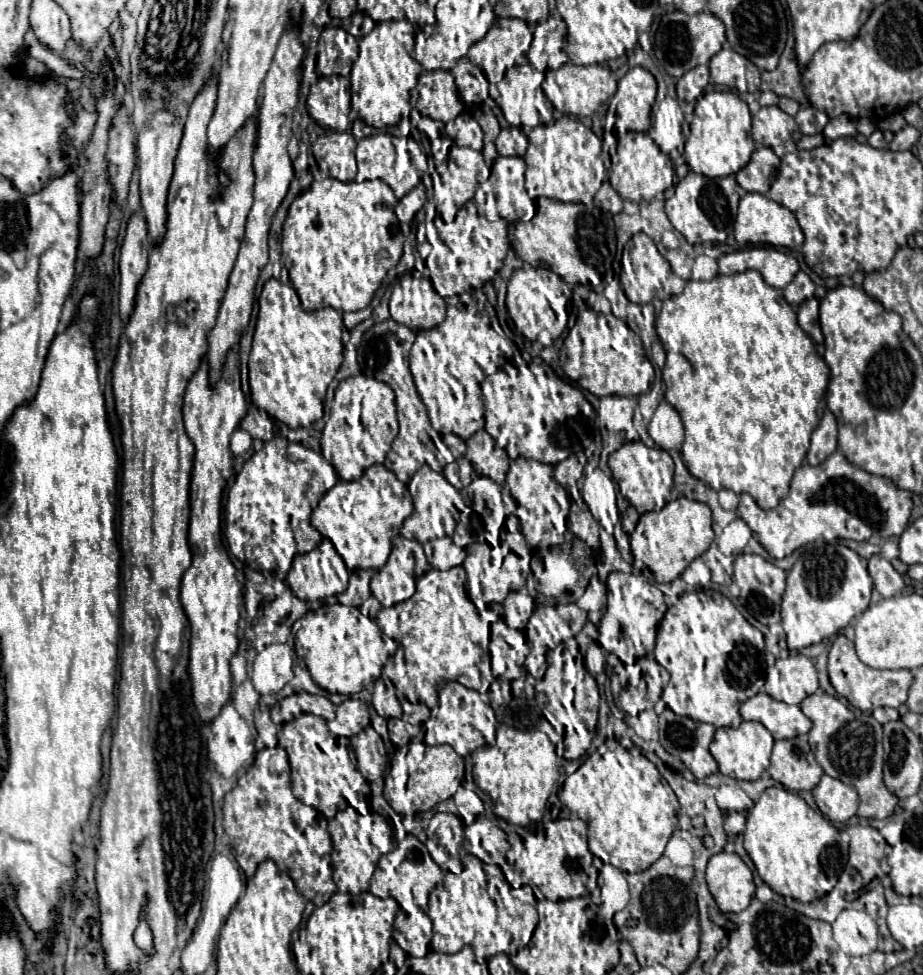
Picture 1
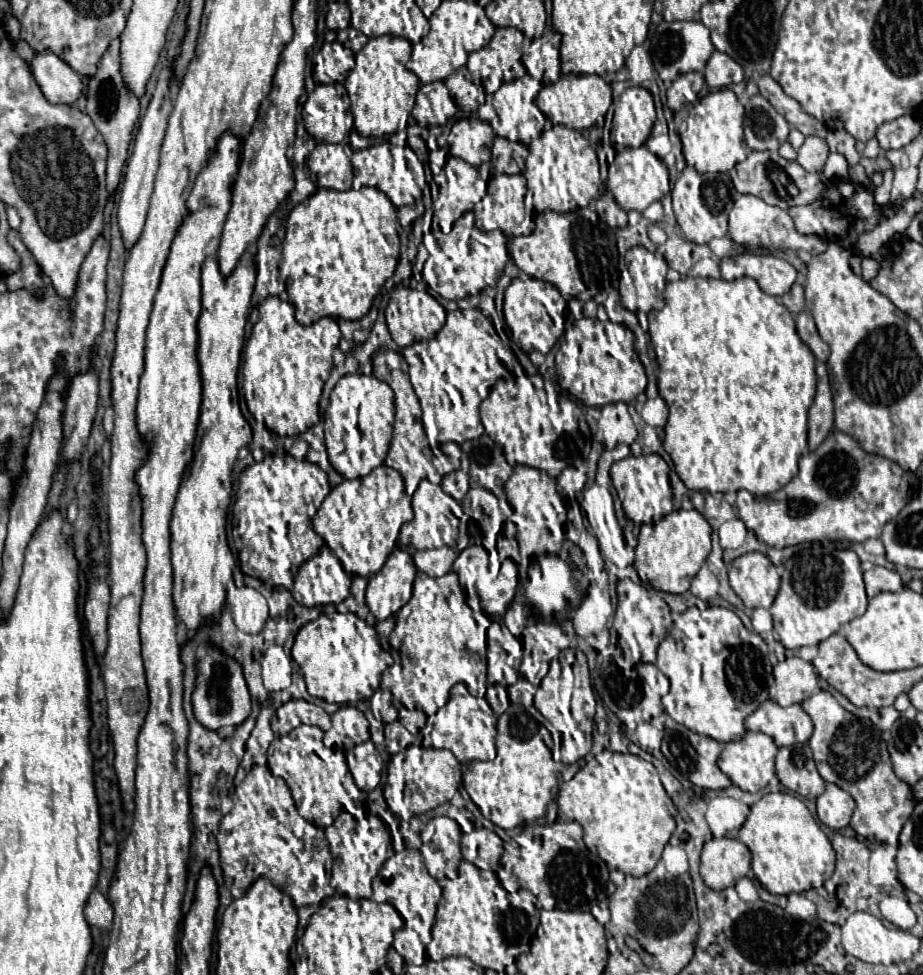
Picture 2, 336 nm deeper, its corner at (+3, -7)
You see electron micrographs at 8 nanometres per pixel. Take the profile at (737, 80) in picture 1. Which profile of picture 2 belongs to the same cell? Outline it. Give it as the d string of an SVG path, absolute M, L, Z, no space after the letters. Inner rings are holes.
M715 51L705 67L705 81L711 89L721 89L731 83L741 83L743 81L743 69L737 65L729 55Z

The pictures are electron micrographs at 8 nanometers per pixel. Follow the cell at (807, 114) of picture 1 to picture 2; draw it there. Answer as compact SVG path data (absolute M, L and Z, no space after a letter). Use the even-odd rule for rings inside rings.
M807 137L803 147L799 149L797 163L809 173L823 173L827 155L829 155L829 147L821 137Z

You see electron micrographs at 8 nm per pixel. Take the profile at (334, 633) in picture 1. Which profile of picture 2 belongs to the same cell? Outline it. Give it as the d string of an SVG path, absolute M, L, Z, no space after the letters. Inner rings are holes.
M355 613L319 615L315 621L309 621L307 625L303 625L295 636L291 656L295 663L303 669L303 677L305 677L309 695L325 699L327 703L337 703L337 705L371 699L371 695L379 687L381 673L385 671L385 667L389 667L394 662L391 654L381 648L375 629L371 625L367 625L363 619L359 619Z

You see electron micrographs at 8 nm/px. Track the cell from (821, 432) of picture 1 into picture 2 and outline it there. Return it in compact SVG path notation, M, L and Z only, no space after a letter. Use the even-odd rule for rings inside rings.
M823 361L817 363L817 395L809 409L809 449L817 449L819 443L834 428L833 397L827 377L827 367Z

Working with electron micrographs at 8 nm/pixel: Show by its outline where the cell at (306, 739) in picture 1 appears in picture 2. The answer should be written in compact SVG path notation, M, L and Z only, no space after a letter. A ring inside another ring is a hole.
M290 700L283 704L272 719L271 728L275 737L267 751L271 773L285 779L293 793L297 811L305 821L317 827L329 827L344 808L356 819L362 819L366 816L366 797L355 785L344 751L323 745L326 731L301 723L297 715L297 701ZM313 757L317 757L317 761Z

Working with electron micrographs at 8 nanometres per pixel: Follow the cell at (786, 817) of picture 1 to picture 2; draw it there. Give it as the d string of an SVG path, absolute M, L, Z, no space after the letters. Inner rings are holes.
M767 793L751 805L751 813L739 829L739 839L753 853L751 867L757 881L773 895L820 888L835 869L835 851L827 835L821 831L807 805L791 793Z

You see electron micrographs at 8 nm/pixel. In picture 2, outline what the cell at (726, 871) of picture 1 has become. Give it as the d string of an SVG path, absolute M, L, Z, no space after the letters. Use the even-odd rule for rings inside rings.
M713 837L703 845L703 851L701 851L701 877L703 877L707 887L711 887L711 889L731 887L735 883L735 879L749 875L749 871L751 871L751 851L739 839L729 839L729 837L715 839Z

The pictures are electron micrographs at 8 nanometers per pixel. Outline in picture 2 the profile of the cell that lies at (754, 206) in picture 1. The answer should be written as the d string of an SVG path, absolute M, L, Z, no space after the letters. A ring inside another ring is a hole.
M739 195L733 203L733 209L729 211L729 237L735 243L741 245L753 245L753 247L767 247L767 249L781 249L781 251L809 251L813 253L823 253L827 249L827 245L815 237L815 235L801 235L795 229L793 219L789 217L787 211L775 207L775 205L767 205L763 199L755 197L755 195Z

